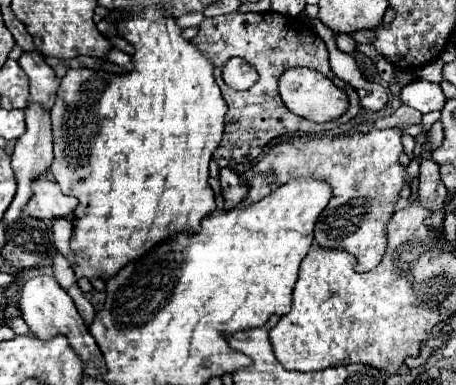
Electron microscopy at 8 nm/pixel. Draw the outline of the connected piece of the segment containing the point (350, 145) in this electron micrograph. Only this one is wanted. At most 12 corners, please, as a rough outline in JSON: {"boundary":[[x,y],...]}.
{"boundary":[[401,132],[293,136],[241,176],[255,204],[293,178],[333,196],[313,242],[383,258],[405,184]]}

